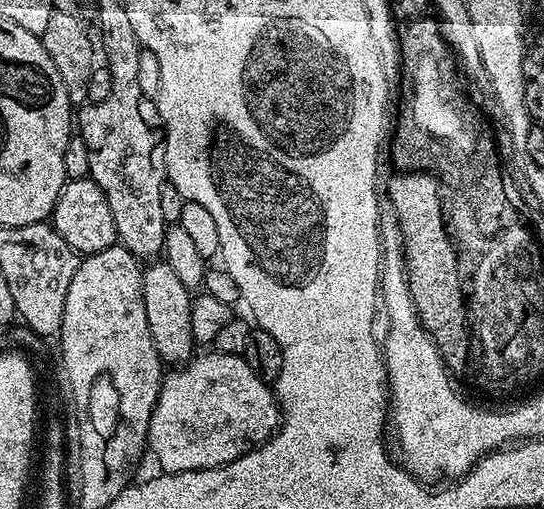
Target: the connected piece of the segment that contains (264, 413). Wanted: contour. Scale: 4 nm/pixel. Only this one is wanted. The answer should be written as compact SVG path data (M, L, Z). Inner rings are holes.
M215 351L201 353L204 353L201 357L200 354L193 356L191 361L169 368L163 374L158 399L150 415L147 448L156 456L157 463L161 465L159 468L166 473L213 469L225 465L252 449L259 449L280 428L282 414L273 386L254 375L254 370L243 355Z

